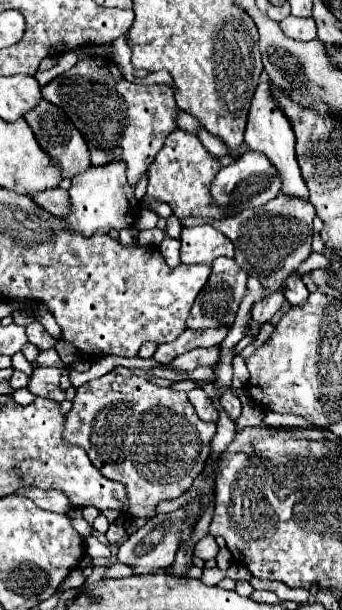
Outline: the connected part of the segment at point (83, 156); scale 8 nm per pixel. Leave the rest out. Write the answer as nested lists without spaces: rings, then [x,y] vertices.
[[[42,99],[40,105],[36,105],[36,109],[32,109],[32,113],[26,113],[24,119],[32,127],[40,147],[60,163],[62,175],[66,179],[72,179],[76,173],[82,173],[82,171],[86,171],[90,167],[88,145],[86,145],[84,137],[80,135],[80,131],[74,127],[74,123],[66,117],[66,113],[62,109],[58,109],[56,105]]]

